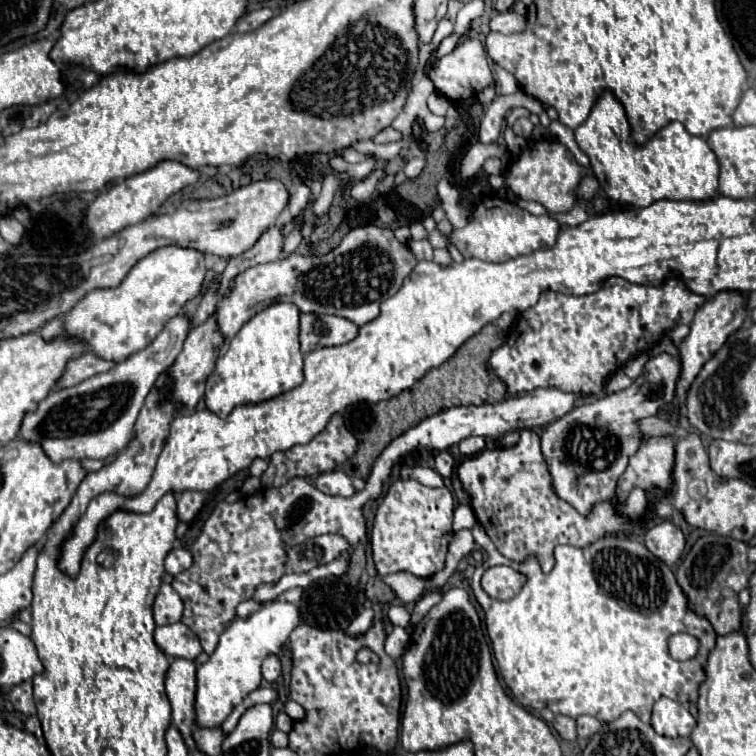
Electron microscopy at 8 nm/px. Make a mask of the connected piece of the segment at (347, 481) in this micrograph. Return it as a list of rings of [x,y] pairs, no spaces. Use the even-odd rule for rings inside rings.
[[[333,470],[333,472],[325,472],[317,478],[317,488],[325,494],[333,494],[333,496],[351,496],[355,492],[351,477],[341,470]]]

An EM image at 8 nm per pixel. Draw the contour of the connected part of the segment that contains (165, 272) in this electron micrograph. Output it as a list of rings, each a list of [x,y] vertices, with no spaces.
[[[163,246],[141,258],[117,288],[99,288],[89,292],[77,306],[65,314],[65,332],[89,342],[101,358],[121,362],[143,350],[177,316],[185,302],[201,294],[207,274],[205,254],[193,248]]]

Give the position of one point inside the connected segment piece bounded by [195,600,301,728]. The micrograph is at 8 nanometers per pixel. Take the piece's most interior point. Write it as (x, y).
(234, 669)

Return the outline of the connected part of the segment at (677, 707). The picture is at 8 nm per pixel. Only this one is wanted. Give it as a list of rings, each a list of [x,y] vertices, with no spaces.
[[[659,698],[653,706],[651,726],[661,736],[689,738],[693,728],[697,726],[697,720],[691,716],[691,712],[683,704],[669,698]]]

